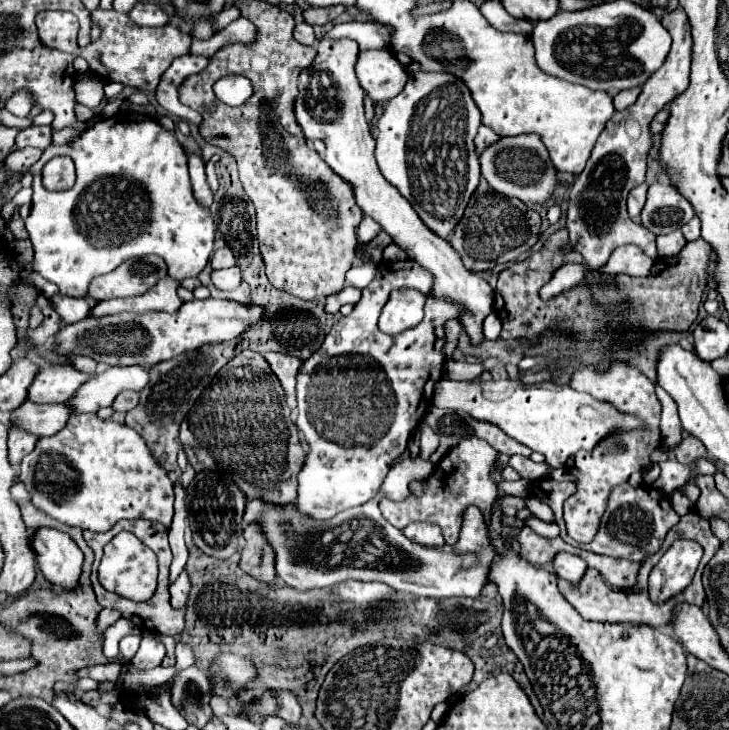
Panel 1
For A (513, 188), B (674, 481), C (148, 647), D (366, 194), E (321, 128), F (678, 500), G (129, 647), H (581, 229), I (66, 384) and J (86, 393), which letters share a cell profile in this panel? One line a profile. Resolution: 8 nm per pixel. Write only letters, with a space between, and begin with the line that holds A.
A
B
C
D E
F
G
H
I
J

